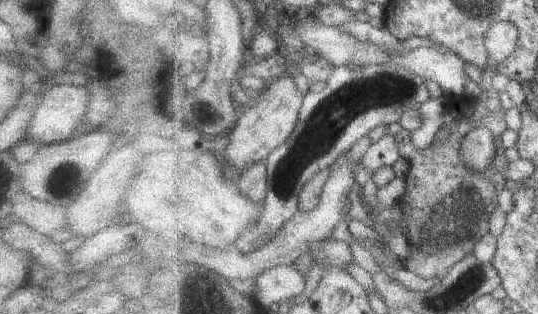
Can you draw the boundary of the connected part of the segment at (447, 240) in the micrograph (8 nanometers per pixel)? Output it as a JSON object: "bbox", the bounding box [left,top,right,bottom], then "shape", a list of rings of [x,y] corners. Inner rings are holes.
{"bbox":[397,22,520,278],"shape":[[[498,22],[496,26],[486,33],[486,48],[488,48],[488,54],[490,62],[488,66],[483,69],[482,94],[477,102],[476,110],[469,114],[446,114],[444,116],[445,125],[444,130],[450,132],[450,136],[446,142],[433,142],[428,148],[420,150],[414,146],[412,142],[413,132],[403,129],[402,132],[397,134],[397,141],[401,147],[401,156],[410,162],[411,169],[407,176],[408,190],[406,190],[404,203],[406,208],[410,212],[404,218],[404,221],[408,221],[410,228],[412,228],[412,238],[410,236],[410,246],[412,246],[412,256],[407,259],[406,269],[414,272],[423,278],[446,278],[447,274],[452,272],[454,266],[460,261],[464,261],[466,257],[472,255],[477,249],[478,243],[488,233],[491,232],[491,218],[494,212],[496,212],[498,206],[498,195],[506,190],[506,184],[508,184],[508,178],[506,178],[506,170],[511,163],[511,160],[506,156],[507,148],[502,145],[502,134],[508,130],[508,122],[504,117],[504,113],[507,111],[502,106],[500,99],[501,92],[498,92],[493,85],[490,84],[494,80],[494,77],[502,72],[501,67],[508,62],[510,56],[520,48],[520,28],[513,22]],[[483,124],[485,127],[490,128],[496,133],[496,142],[498,142],[498,156],[496,160],[492,162],[492,166],[484,172],[474,172],[466,166],[460,150],[462,150],[462,142],[464,138],[468,136],[468,133],[472,125]]]}

